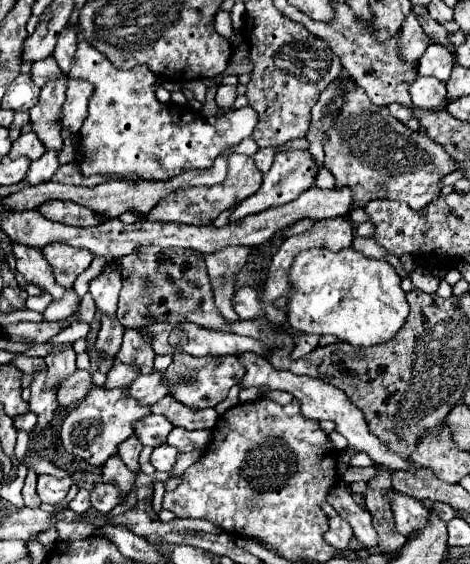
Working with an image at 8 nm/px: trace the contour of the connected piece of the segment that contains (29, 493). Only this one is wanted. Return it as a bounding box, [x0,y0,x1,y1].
[23,471,41,507]

